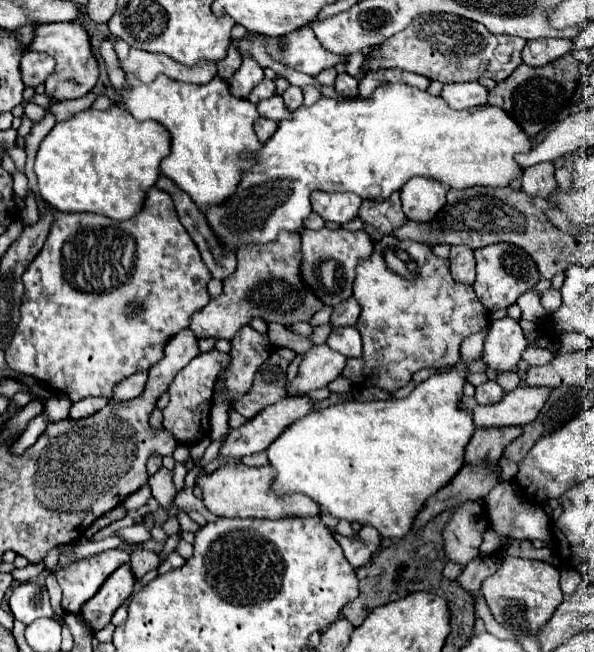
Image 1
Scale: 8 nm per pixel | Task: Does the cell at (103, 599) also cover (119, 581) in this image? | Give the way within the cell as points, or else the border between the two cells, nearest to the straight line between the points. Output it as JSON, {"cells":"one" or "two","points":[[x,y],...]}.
{"cells":"one","points":[[104,592]]}

